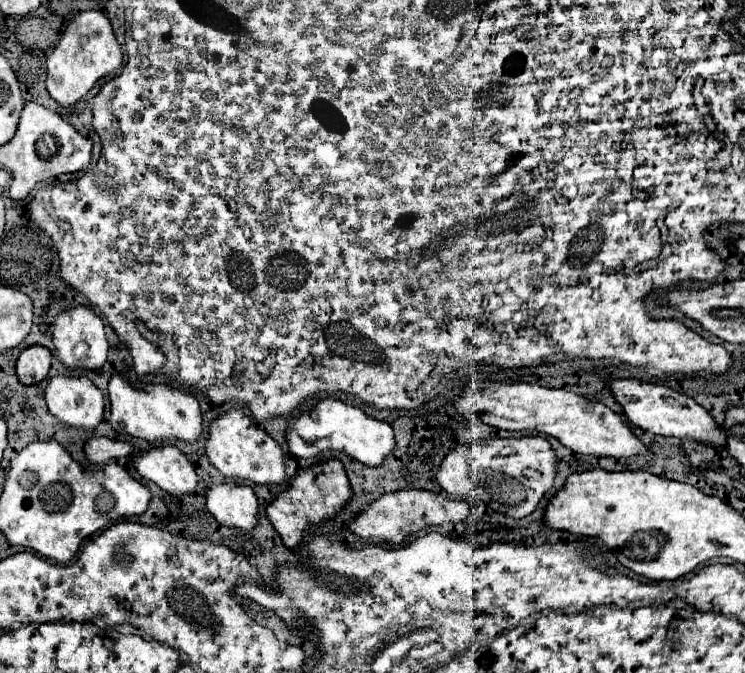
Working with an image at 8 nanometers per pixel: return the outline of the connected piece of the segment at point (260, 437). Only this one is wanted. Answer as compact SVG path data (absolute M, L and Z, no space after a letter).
M231 409L209 423L207 457L221 475L235 481L251 481L255 485L279 485L291 477L285 471L285 457L275 439L271 439L243 409Z

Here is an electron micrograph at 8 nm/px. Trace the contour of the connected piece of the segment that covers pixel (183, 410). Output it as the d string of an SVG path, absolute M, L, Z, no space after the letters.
M113 375L109 381L111 401L111 427L117 435L131 435L149 443L163 443L165 439L179 439L195 443L203 433L199 403L193 395L165 385L147 385L147 389L135 389L121 375Z

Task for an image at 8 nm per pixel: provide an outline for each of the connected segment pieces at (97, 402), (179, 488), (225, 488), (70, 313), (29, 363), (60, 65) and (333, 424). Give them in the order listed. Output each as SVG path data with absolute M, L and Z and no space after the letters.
M51 377L45 399L49 411L71 427L93 431L103 421L103 393L87 377Z
M173 445L155 447L147 453L141 453L139 457L135 457L133 463L143 479L153 481L163 491L177 499L195 493L197 487L195 467Z
M215 485L207 489L209 513L227 527L241 531L253 531L257 527L257 495L245 485Z
M83 305L69 307L57 317L53 331L53 345L57 351L57 359L67 369L91 369L91 371L99 371L103 367L109 347L103 331L103 321L89 307Z
M39 345L27 347L17 359L17 377L23 385L41 383L51 369L51 351Z
M101 11L79 13L65 29L61 41L47 57L47 91L63 107L77 103L101 77L121 67L123 53L109 19Z
M323 399L309 413L301 413L291 429L287 429L287 441L295 457L319 459L327 451L341 451L367 467L379 467L379 463L383 463L383 459L395 451L395 435L389 423L377 421L365 415L359 407L337 399Z

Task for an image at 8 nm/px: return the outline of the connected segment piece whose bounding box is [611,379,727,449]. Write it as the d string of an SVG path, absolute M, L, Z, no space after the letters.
M615 379L611 381L611 391L615 399L621 403L629 423L653 433L653 435L671 435L679 439L695 439L699 443L709 443L715 449L725 449L727 435L723 427L719 427L709 411L701 405L697 405L691 397L685 397L681 393L675 393L669 387L653 385L653 383L641 383L635 379Z

